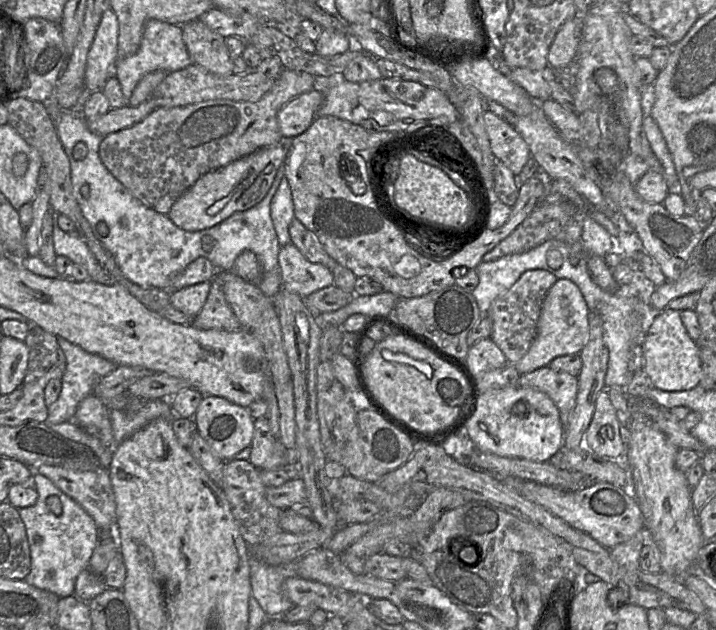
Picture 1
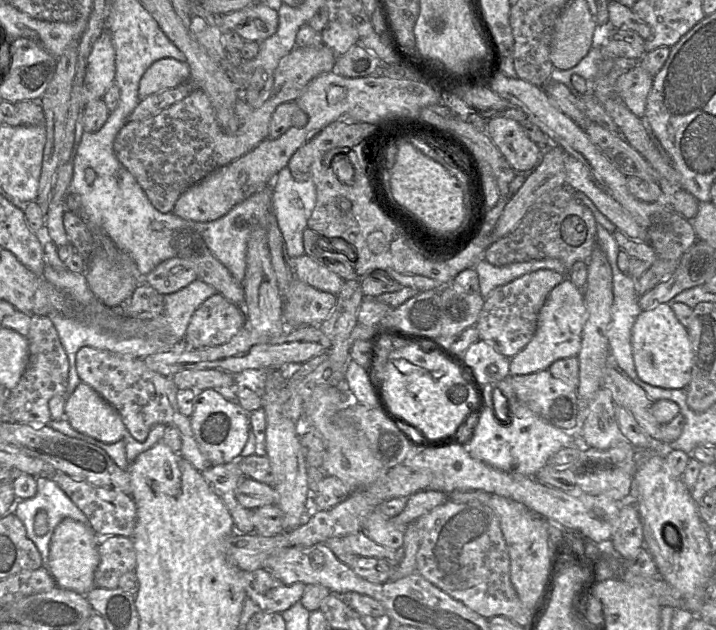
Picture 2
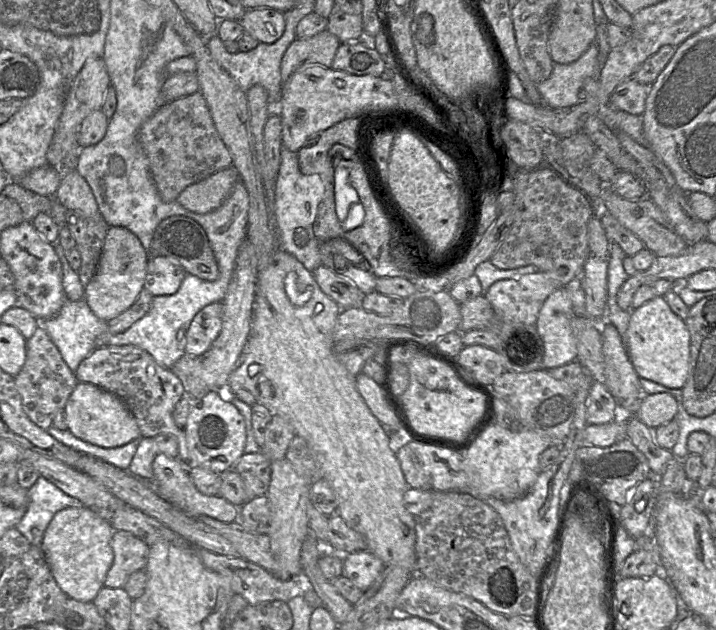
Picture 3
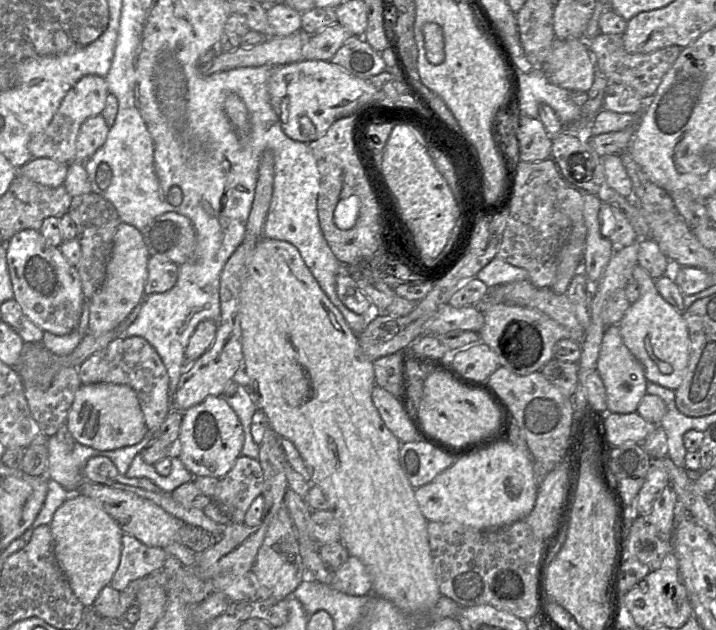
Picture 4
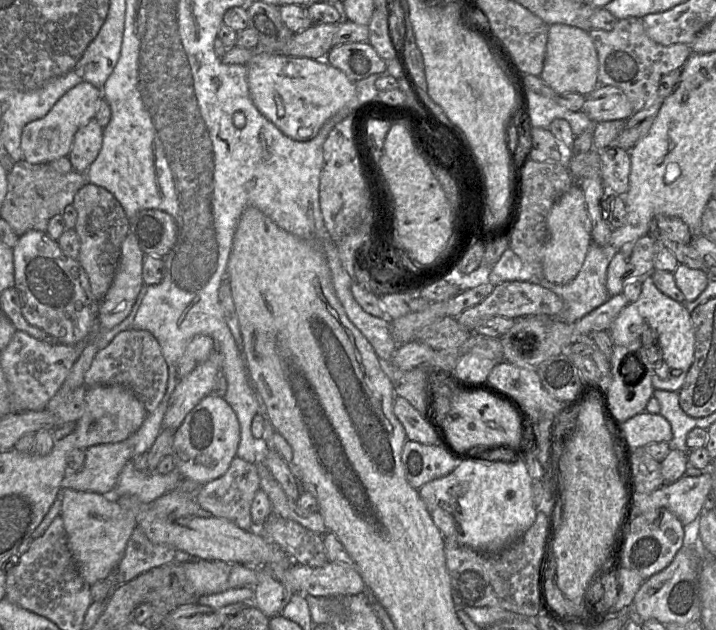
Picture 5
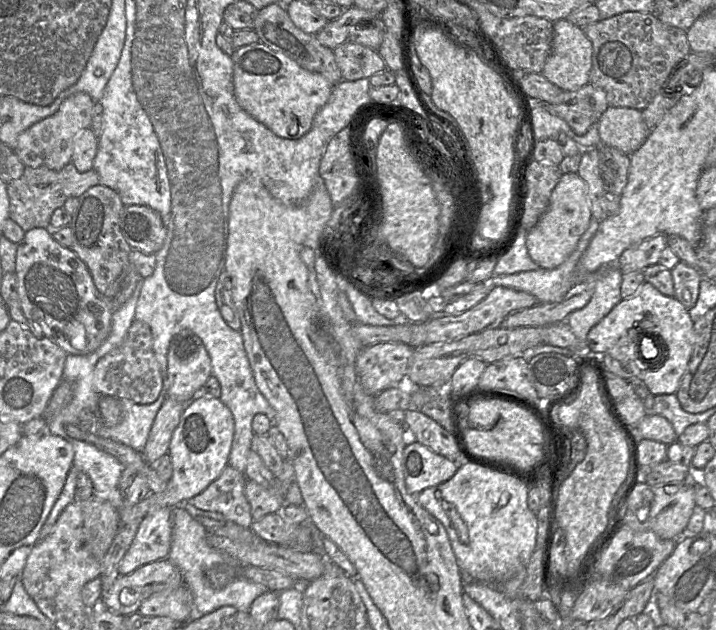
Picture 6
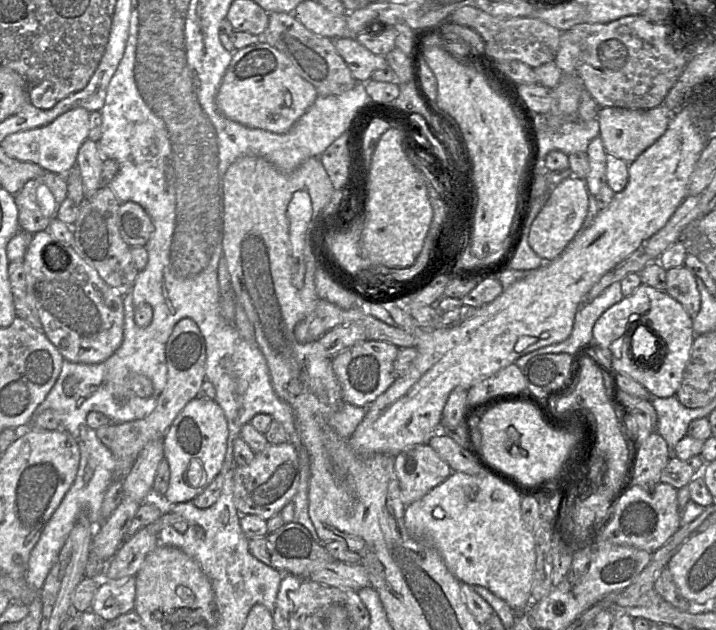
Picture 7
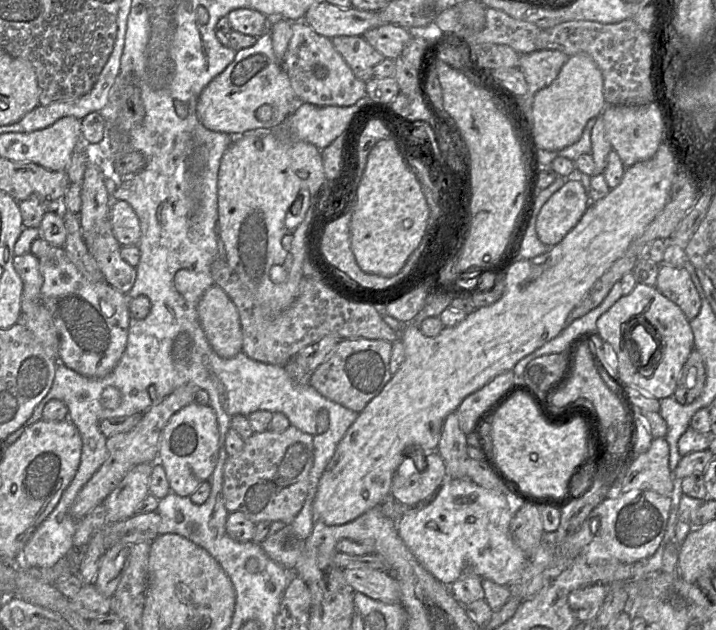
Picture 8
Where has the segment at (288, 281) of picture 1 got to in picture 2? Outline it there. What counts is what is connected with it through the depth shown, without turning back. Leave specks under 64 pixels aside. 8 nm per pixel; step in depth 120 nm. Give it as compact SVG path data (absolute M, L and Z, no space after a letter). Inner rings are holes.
M306 254L291 259L293 277L316 289L337 296L344 283L344 280L339 275Z

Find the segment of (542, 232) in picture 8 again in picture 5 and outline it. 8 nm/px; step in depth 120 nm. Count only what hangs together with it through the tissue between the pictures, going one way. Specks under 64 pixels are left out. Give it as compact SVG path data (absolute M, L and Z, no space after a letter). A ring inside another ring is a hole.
M574 183L552 206L547 216L547 239L542 247L543 277L550 283L563 285L579 273L591 243L591 222L583 191Z

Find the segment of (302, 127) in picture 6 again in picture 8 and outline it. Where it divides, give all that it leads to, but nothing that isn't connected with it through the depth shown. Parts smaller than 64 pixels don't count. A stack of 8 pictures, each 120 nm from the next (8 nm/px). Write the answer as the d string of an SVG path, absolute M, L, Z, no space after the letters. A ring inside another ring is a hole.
M269 31L258 37L253 46L239 50L232 63L203 89L196 113L207 129L240 136L246 131L281 124L302 103L292 88L283 64L276 59Z

